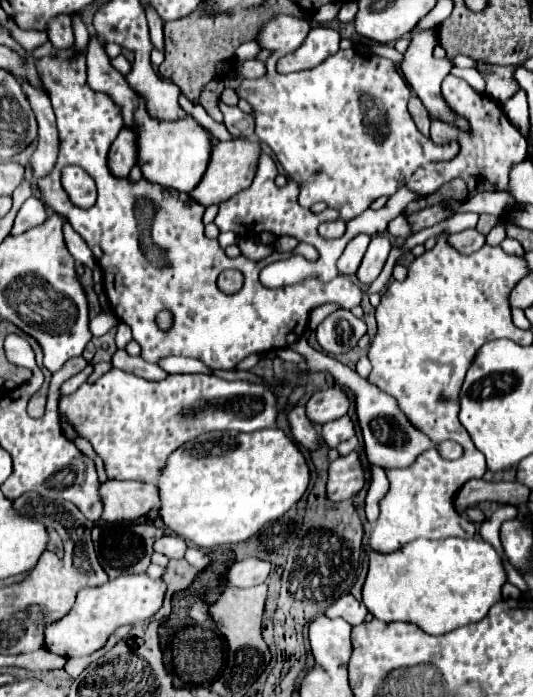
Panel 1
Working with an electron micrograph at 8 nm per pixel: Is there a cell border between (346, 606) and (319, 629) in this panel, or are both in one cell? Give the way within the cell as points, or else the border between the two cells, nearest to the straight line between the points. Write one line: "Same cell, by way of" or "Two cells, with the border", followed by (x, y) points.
Two cells, with the border (324, 614), (331, 619), (343, 618), (344, 620), (346, 620), (346, 622), (348, 622), (348, 624), (350, 624), (350, 626), (353, 627)

